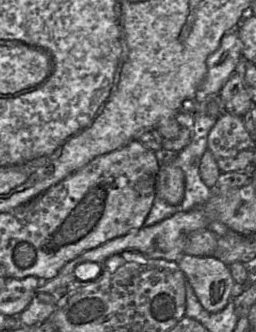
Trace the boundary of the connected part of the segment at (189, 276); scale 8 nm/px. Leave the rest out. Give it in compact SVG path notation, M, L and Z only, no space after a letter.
M182 254L178 265L186 281L208 312L216 313L226 307L236 291L229 266L214 256Z

